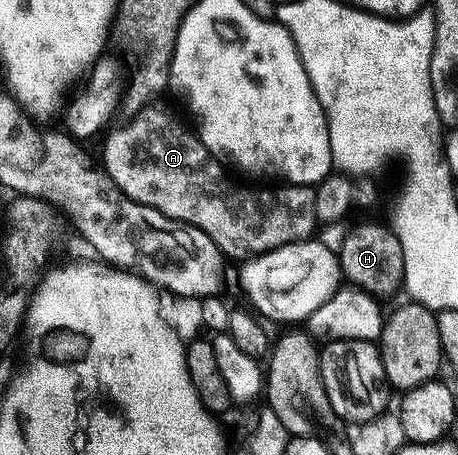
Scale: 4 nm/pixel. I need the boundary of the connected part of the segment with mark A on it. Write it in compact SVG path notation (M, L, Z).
M148 105L134 116L127 127L109 136L105 143L104 172L112 186L127 198L157 209L169 218L198 227L211 237L225 257L244 261L254 255L279 249L288 243L301 243L319 227L315 209L315 190L309 185L277 185L274 191L256 191L236 183L223 166L222 160L201 143L192 130L189 131L169 111L159 105Z

